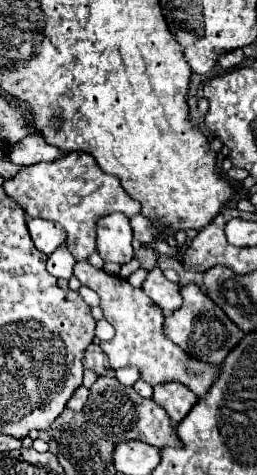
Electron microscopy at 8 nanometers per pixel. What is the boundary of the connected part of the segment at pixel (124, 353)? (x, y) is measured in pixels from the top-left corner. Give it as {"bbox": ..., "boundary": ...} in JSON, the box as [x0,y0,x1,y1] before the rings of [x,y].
{"bbox":[73,261,220,398],"boundary":[[[84,261],[80,264],[82,270],[75,270],[73,268],[73,274],[82,282],[82,286],[88,286],[92,288],[98,296],[100,296],[100,308],[104,312],[104,318],[114,326],[116,330],[116,336],[108,342],[100,342],[100,348],[104,350],[104,354],[110,358],[110,364],[114,370],[118,368],[124,368],[124,366],[138,366],[140,368],[140,374],[142,374],[142,380],[148,382],[150,386],[158,386],[158,384],[166,384],[166,382],[180,382],[184,386],[188,386],[198,398],[202,398],[210,386],[218,380],[218,374],[220,374],[220,366],[214,366],[210,362],[202,362],[198,358],[190,358],[190,354],[186,354],[182,348],[174,346],[174,342],[170,342],[170,338],[164,336],[164,330],[162,330],[162,324],[164,324],[164,316],[162,316],[162,310],[140,290],[140,288],[132,288],[128,284],[128,280],[122,280],[118,276],[110,276],[94,266],[90,266],[88,262]]]}

